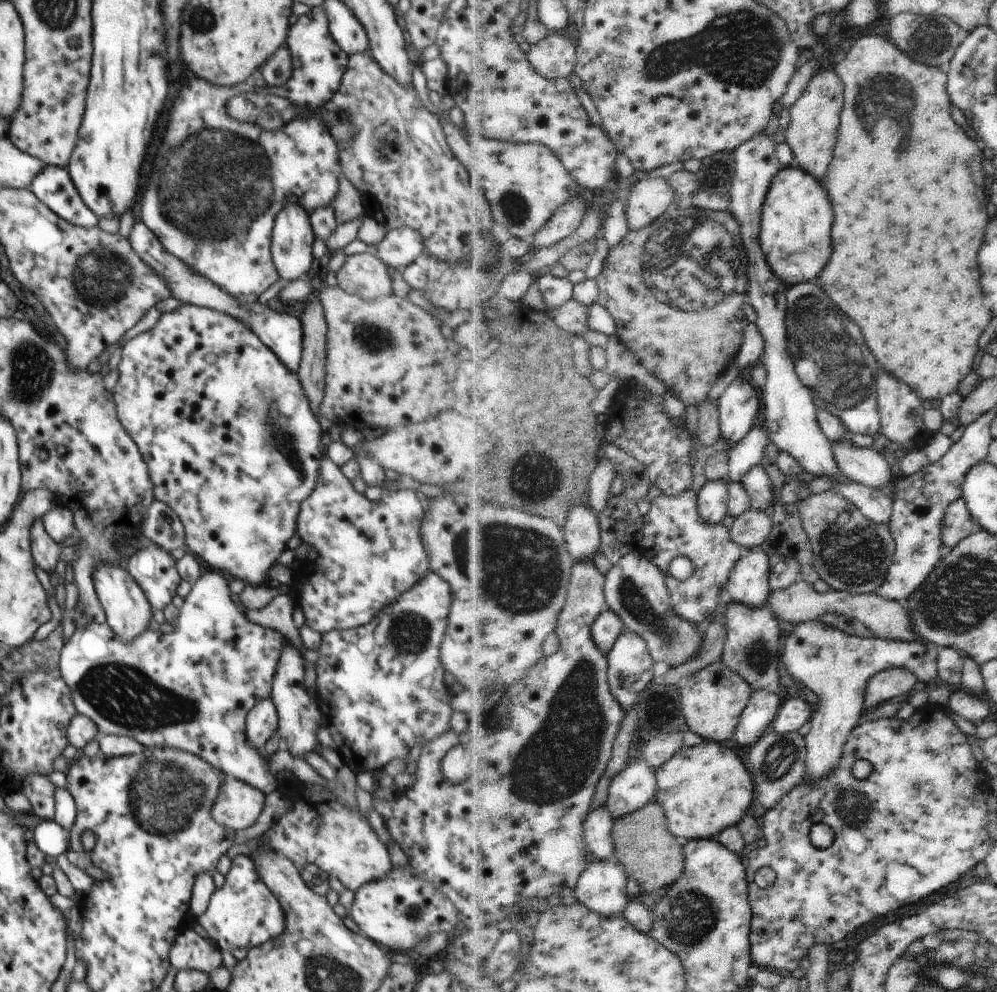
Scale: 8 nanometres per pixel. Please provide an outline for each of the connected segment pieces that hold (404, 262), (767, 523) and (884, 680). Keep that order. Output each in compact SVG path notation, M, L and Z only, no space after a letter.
M402 226L387 230L384 240L378 244L378 258L386 266L403 269L423 252L425 246L418 230Z
M752 509L735 520L731 533L734 541L750 550L762 547L772 534L774 526L774 518L768 512Z
M892 668L882 671L870 683L865 701L865 711L875 711L878 706L897 696L908 696L919 682L908 668Z

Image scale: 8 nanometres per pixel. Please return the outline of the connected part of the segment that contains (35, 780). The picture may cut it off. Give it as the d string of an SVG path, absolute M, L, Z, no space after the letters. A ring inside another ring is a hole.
M30 774L30 776L26 776L26 780L23 780L18 788L30 802L34 816L38 816L40 821L53 821L55 786L47 776Z

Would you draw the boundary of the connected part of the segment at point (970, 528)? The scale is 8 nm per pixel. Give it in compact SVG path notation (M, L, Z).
M963 499L954 500L945 515L942 537L947 552L952 551L963 539L973 535L978 529L977 522L969 512Z

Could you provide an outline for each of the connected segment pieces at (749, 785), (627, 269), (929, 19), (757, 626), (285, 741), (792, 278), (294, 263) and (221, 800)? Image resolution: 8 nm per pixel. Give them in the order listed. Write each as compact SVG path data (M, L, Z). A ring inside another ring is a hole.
M717 741L682 748L658 770L658 786L657 802L666 808L670 831L684 842L717 838L728 828L739 826L757 799L756 780L742 758Z
M679 199L672 202L672 206L668 208L668 212L664 216L660 216L652 226L648 226L644 230L632 230L624 238L624 242L618 244L612 250L611 254L609 254L606 268L598 279L600 290L602 290L599 302L603 306L606 306L612 316L614 316L618 324L617 336L620 336L630 346L632 352L636 352L641 366L650 370L655 376L662 378L668 384L668 388L670 388L673 395L677 395L685 403L685 406L693 405L699 408L702 402L708 400L708 394L714 390L716 382L720 380L720 375L724 374L728 370L728 367L737 361L742 346L745 344L746 330L751 324L748 321L746 312L744 312L746 302L751 302L750 276L748 276L750 258L748 258L747 250L741 236L742 222L738 222L738 218L732 212L709 209L702 210L692 206L681 209L678 201Z
M904 12L892 19L890 26L890 40L904 52L910 52L914 60L930 64L932 67L940 67L941 64L951 62L957 55L957 49L964 43L968 32L956 22L950 20L950 16L926 16L914 12Z
M742 602L728 604L728 612L724 619L728 626L727 643L722 659L740 672L753 685L754 691L768 688L772 692L780 692L782 676L780 676L780 636L782 626L776 618L776 610L769 603L762 607L752 607Z
M287 640L286 648L282 648L282 654L278 660L270 698L276 706L279 722L278 734L282 740L282 746L286 747L290 756L305 758L306 754L314 752L318 743L318 727L325 724L316 698L310 698L304 686L304 658Z
M784 168L774 180L774 186L766 200L761 235L762 248L774 274L785 280L790 288L818 278L834 254L834 222L836 212L828 188L804 168Z
M285 204L282 211L276 216L271 240L270 252L278 276L290 282L305 277L311 269L312 246L315 241L312 226L310 226L310 214L306 210L302 210L300 204Z
M225 777L212 806L214 820L230 830L247 829L255 824L265 806L264 795L258 788L234 777Z

